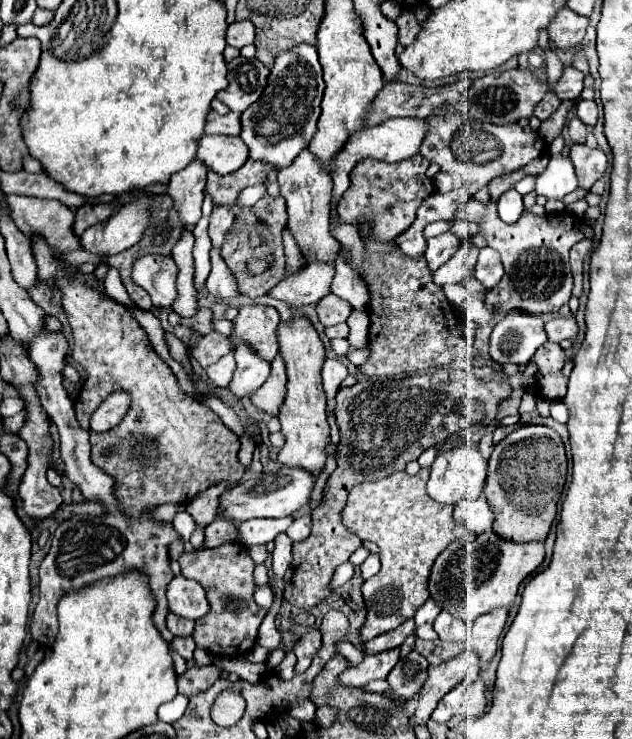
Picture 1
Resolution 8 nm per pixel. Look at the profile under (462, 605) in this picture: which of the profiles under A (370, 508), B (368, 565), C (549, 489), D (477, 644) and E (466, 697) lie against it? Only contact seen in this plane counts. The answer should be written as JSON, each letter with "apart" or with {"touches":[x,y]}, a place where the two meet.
{"A":{"touches":[434,561]},"B":"apart","C":{"touches":[512,541]},"D":{"touches":[489,612]},"E":"apart"}

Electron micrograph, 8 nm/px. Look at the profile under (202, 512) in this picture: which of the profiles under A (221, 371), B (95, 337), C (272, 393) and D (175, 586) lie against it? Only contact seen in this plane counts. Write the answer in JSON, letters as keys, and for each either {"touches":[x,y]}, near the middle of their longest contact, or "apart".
{"A":"apart","B":{"touches":[208,487]},"C":"apart","D":"apart"}

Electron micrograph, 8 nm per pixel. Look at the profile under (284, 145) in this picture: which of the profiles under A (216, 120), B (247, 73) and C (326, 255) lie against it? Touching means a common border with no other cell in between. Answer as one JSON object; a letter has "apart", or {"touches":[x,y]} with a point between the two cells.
{"A":{"touches":[240,124]},"B":{"touches":[260,93]},"C":{"touches":[294,159]}}

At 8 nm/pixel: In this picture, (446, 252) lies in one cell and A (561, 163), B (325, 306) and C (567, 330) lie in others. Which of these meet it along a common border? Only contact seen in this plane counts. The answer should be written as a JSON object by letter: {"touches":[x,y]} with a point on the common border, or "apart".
{"A":"apart","B":"apart","C":"apart"}

